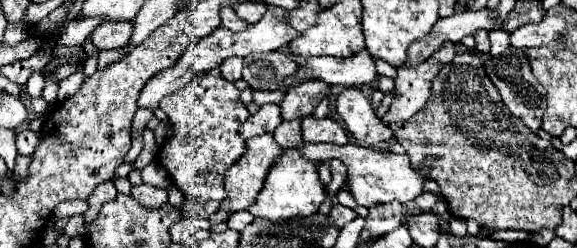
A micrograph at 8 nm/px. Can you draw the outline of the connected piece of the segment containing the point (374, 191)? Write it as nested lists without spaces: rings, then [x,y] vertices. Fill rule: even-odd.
[[[303,142],[301,146],[297,146],[297,150],[301,152],[301,156],[309,158],[309,160],[331,160],[331,158],[339,158],[349,172],[349,188],[351,194],[355,196],[359,206],[373,206],[379,202],[393,202],[399,200],[401,204],[413,202],[419,194],[423,194],[423,186],[429,180],[427,172],[431,170],[433,162],[437,158],[429,156],[425,158],[425,166],[423,168],[411,168],[409,156],[407,154],[391,154],[391,152],[381,152],[375,148],[365,148],[359,144],[345,144],[345,146],[335,146],[335,144],[311,144],[311,142]]]

